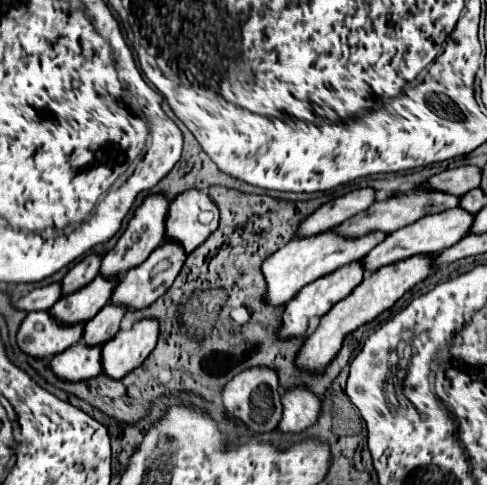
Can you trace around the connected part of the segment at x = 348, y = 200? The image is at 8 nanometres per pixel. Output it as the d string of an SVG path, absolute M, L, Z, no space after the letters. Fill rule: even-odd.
M360 188L350 194L344 194L336 200L326 202L316 212L312 212L304 222L300 222L296 230L296 238L308 238L322 232L328 232L336 228L340 222L352 218L354 214L366 210L374 204L374 190L372 188Z

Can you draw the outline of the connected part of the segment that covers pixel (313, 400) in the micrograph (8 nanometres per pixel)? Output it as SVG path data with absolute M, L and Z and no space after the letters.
M294 388L282 396L282 406L284 414L278 424L278 430L282 434L300 434L312 424L316 424L318 414L320 414L320 402L318 398L304 390L304 388Z

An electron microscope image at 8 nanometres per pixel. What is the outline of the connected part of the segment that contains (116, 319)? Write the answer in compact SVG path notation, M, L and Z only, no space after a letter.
M106 304L94 318L90 318L84 324L82 342L86 346L98 346L98 344L108 342L118 332L118 326L120 326L120 320L124 314L126 314L126 310L122 306L116 308L116 306Z

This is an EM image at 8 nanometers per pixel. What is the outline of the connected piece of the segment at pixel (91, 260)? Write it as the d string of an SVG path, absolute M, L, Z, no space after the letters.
M90 254L86 256L84 260L80 260L74 268L68 270L68 274L62 278L62 284L60 284L60 296L68 296L76 290L80 290L82 286L90 284L98 274L96 274L96 268L100 268L100 258L102 256L96 256L96 254Z

